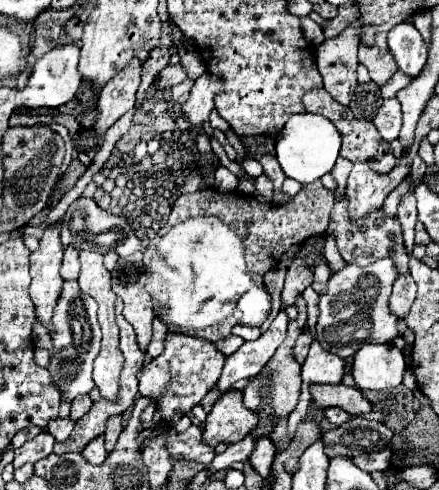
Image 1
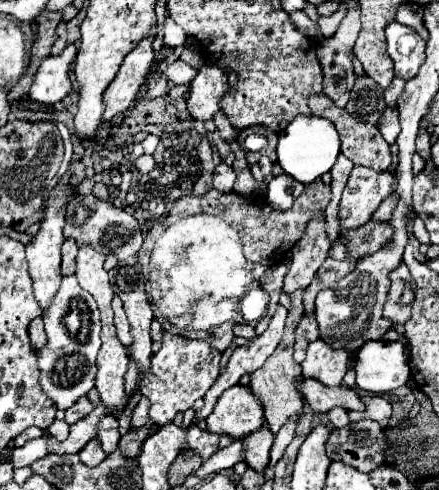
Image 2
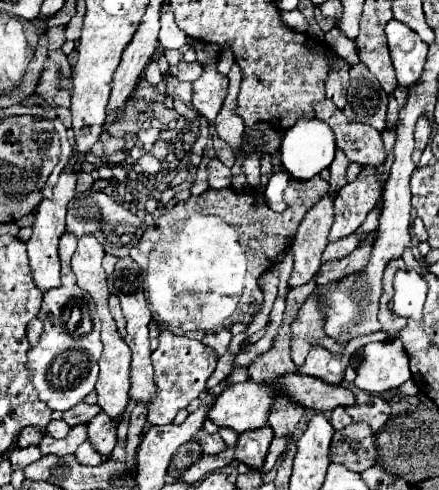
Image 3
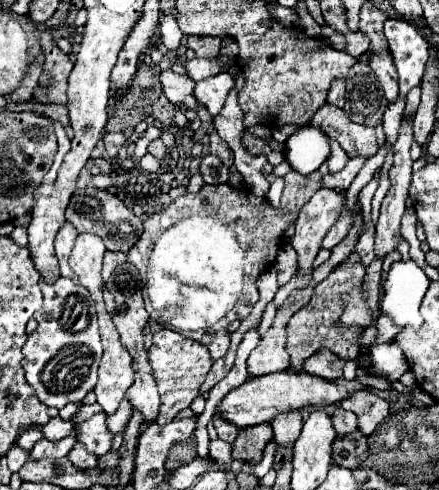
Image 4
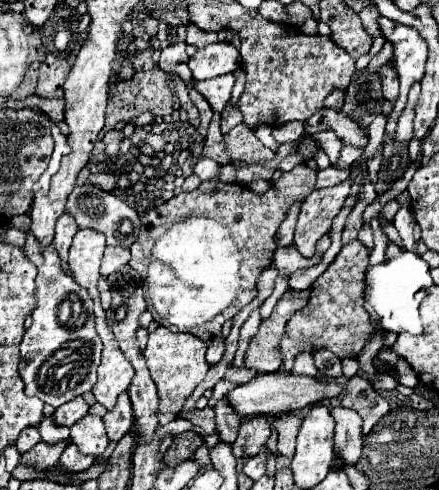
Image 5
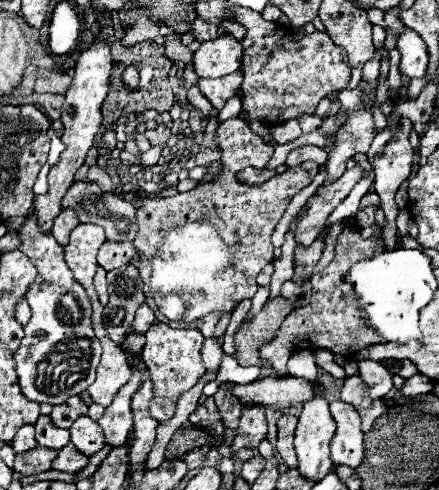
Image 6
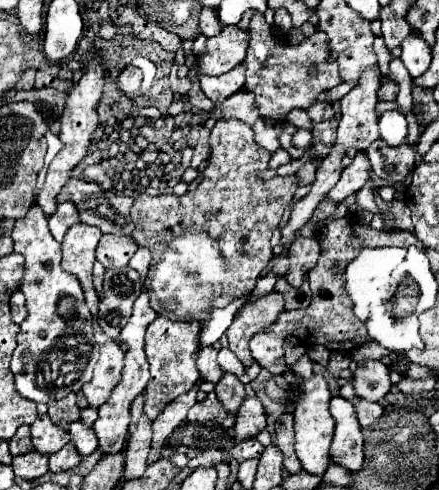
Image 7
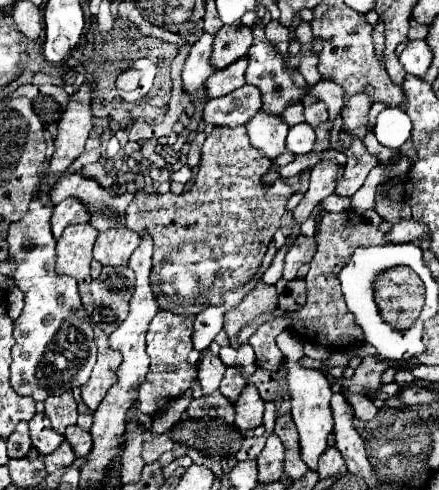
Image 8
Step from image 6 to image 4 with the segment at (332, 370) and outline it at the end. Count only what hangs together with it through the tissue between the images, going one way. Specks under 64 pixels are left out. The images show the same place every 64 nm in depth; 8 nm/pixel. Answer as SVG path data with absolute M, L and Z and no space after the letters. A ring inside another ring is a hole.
M320 348L305 361L304 370L309 374L315 374L326 380L335 380L342 377L344 360L340 360L336 354L332 354L328 348Z

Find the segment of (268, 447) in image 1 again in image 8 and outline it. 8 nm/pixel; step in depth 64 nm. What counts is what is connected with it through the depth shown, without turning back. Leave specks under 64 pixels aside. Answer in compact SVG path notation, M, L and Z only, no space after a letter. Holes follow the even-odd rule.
M246 384L244 386L244 390L240 392L238 400L234 402L234 410L236 410L234 424L240 430L252 430L252 428L262 424L264 400L260 398L260 394L258 394L254 384Z

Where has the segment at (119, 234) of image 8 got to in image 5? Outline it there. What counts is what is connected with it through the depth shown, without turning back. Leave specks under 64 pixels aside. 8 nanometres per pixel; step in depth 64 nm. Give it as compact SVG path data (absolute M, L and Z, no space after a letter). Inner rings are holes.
M108 246L102 256L102 274L108 276L130 262L130 250L124 246Z

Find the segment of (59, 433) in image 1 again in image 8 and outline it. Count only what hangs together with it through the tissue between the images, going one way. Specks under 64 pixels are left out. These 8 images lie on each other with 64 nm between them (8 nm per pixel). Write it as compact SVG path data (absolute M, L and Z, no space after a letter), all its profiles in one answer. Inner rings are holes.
M36 414L30 420L30 438L32 438L32 444L38 448L38 452L42 456L54 452L60 446L60 442L64 440L62 434L56 434L52 430L50 420L44 414Z

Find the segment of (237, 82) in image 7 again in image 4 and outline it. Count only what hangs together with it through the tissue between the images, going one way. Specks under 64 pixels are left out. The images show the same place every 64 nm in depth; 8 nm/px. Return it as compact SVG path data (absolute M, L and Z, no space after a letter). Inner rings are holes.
M222 72L222 74L216 74L212 78L206 78L206 80L200 80L196 82L196 88L194 88L194 96L198 102L202 102L208 112L212 116L216 116L222 106L224 106L224 100L228 96L228 92L234 88L234 78L230 72Z

